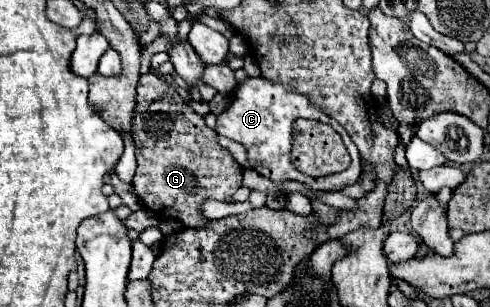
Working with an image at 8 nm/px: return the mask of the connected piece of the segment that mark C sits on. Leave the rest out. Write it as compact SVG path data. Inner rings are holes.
M247 78L243 84L237 86L235 98L231 100L229 108L217 118L217 134L231 138L235 142L241 142L247 148L249 154L249 164L253 170L259 174L271 178L273 182L283 182L283 180L299 180L307 184L311 190L341 190L343 186L355 184L361 178L361 160L359 152L347 134L343 126L335 119L329 118L325 112L317 110L311 106L309 98L297 92L287 90L285 86L277 86L265 78ZM283 98L283 100L281 100ZM295 118L309 118L309 120L319 120L323 123L330 124L333 129L341 136L345 146L349 146L349 156L351 156L351 166L349 170L343 170L339 174L329 174L321 178L313 178L307 174L301 174L291 166L289 152L291 152L291 124Z

